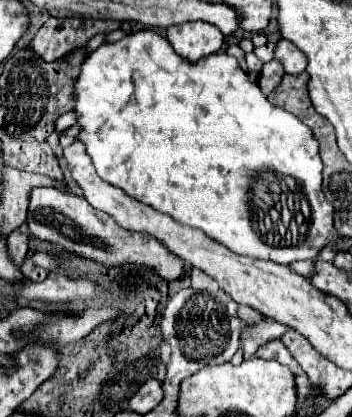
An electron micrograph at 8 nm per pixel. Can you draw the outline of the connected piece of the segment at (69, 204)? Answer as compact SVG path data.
M36 188L30 196L30 208L28 208L28 220L32 220L32 236L46 240L46 242L58 242L68 252L80 254L84 260L92 260L98 266L104 268L116 268L116 266L144 266L148 270L154 270L162 280L174 282L188 274L188 268L184 266L182 258L176 258L166 246L150 238L142 232L130 232L120 228L108 214L92 208L86 198L70 194L66 190L58 188Z

